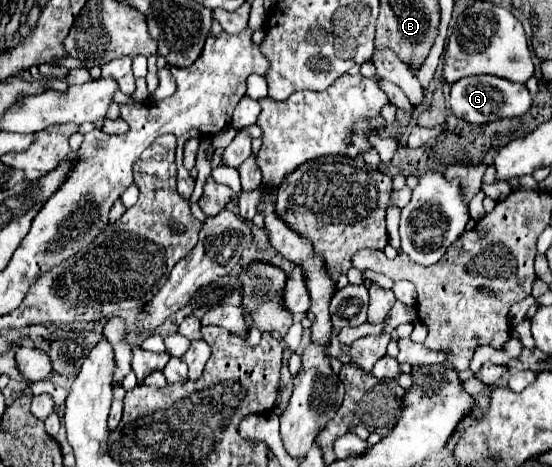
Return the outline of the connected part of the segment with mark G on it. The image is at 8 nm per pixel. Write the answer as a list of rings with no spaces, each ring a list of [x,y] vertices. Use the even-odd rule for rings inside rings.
[[[470,76],[458,80],[450,88],[450,110],[456,118],[472,124],[482,126],[486,122],[496,122],[500,118],[514,118],[522,116],[530,110],[532,98],[524,84],[516,84],[510,80],[500,80],[496,76]]]

